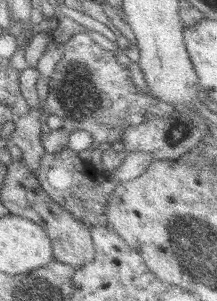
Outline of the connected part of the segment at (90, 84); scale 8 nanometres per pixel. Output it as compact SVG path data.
M90 31L88 33L77 33L72 35L71 39L63 44L65 53L55 65L54 72L49 76L49 91L46 101L41 105L43 117L54 114L62 118L62 126L58 130L51 130L44 124L41 134L42 147L46 154L60 153L68 148L69 137L75 131L88 132L92 136L92 145L90 152L82 152L84 161L88 158L91 161L91 154L94 148L100 147L103 143L114 144L114 142L122 142L122 136L128 127L142 124L152 118L164 118L170 116L176 109L170 104L157 101L149 94L144 94L132 81L132 73L126 67L116 62L115 53L102 49L102 46L92 40Z

